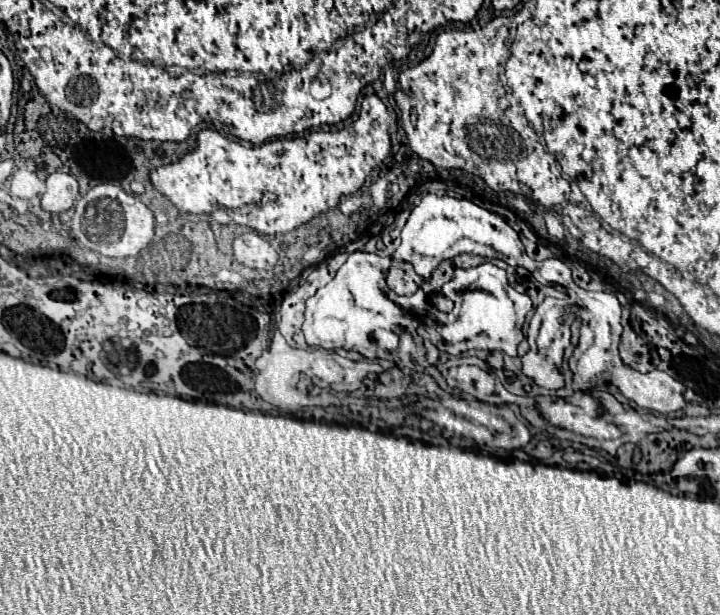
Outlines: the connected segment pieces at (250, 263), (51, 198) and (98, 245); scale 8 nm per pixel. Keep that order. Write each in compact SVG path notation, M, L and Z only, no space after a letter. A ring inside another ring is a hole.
M249 231L249 233L243 233L241 237L237 237L233 241L233 253L239 263L243 263L251 269L259 269L259 271L273 269L279 259L273 245L255 231Z
M53 173L47 177L47 191L41 197L41 207L51 213L63 213L75 205L79 195L77 179L69 173Z
M101 183L77 199L75 215L71 221L77 241L107 257L135 257L155 235L155 219L147 205L135 195L125 193L119 185Z

